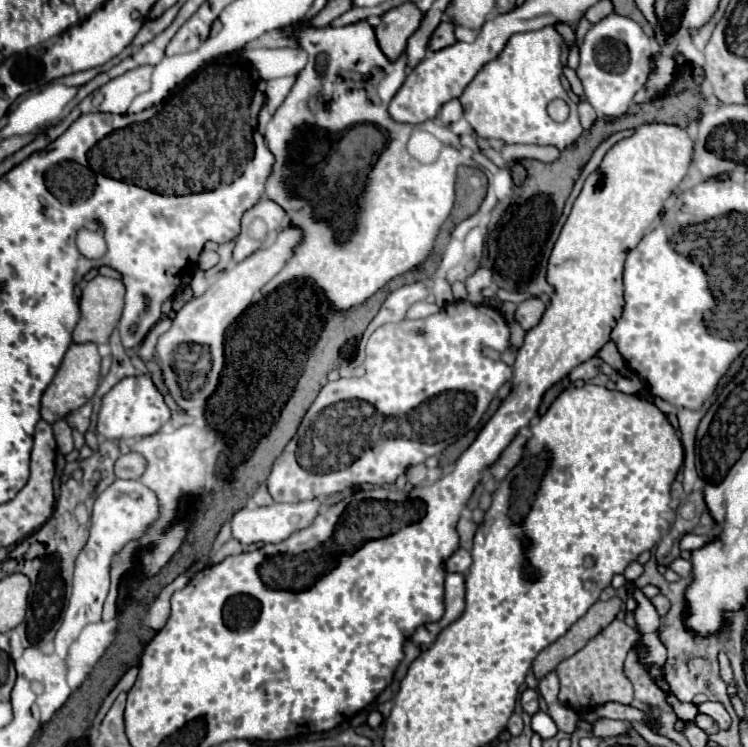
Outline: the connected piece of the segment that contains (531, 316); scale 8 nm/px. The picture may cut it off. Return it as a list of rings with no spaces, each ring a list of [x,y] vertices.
[[[528,298],[528,300],[518,304],[516,320],[524,330],[530,330],[540,322],[544,310],[546,310],[546,306],[544,306],[544,302],[540,298]]]

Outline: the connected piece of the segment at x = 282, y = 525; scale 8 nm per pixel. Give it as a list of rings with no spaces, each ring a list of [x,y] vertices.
[[[308,500],[308,502],[298,502],[298,504],[270,504],[270,506],[262,506],[262,508],[256,508],[256,510],[242,508],[232,518],[232,536],[242,544],[282,542],[292,532],[310,526],[318,512],[320,512],[320,502],[318,500]]]

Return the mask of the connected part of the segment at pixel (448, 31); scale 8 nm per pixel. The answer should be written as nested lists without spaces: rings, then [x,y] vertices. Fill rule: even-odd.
[[[442,22],[442,24],[434,30],[428,48],[430,48],[430,50],[442,50],[442,48],[450,46],[452,42],[456,42],[456,38],[454,38],[454,26],[452,26],[450,22]]]

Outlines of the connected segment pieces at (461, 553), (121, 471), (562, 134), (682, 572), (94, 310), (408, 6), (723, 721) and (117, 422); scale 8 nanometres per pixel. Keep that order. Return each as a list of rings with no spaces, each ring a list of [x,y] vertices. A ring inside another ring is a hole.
[[[458,548],[448,560],[446,560],[446,570],[448,572],[466,572],[472,564],[472,558],[470,558],[470,552],[464,550],[464,548]]]
[[[128,452],[124,456],[120,456],[116,460],[116,466],[114,466],[114,474],[116,478],[134,478],[138,480],[140,474],[144,474],[144,458],[140,458],[140,454],[136,452]]]
[[[546,26],[536,32],[520,32],[514,34],[504,46],[502,54],[488,62],[468,84],[464,94],[460,96],[464,118],[476,130],[476,134],[484,140],[504,140],[506,144],[552,144],[564,150],[584,132],[578,120],[576,102],[572,102],[562,88],[560,74],[560,34]],[[562,98],[570,106],[570,116],[566,122],[554,122],[546,106],[554,100]]]
[[[676,558],[670,568],[680,576],[680,578],[690,578],[690,570],[692,570],[692,564],[690,560],[684,560],[684,558]]]
[[[96,276],[82,288],[80,322],[74,328],[74,342],[106,344],[124,308],[124,286],[120,280]]]
[[[404,2],[382,16],[382,24],[376,28],[376,38],[388,60],[396,60],[408,42],[408,38],[418,30],[424,14],[414,2]]]
[[[704,702],[704,704],[698,706],[698,712],[710,716],[720,728],[730,726],[730,716],[728,716],[728,712],[724,710],[724,706],[720,702]]]
[[[152,374],[128,376],[122,378],[110,392],[102,398],[102,408],[98,414],[98,432],[106,440],[126,440],[126,438],[144,438],[154,436],[162,424],[170,422],[172,412],[160,394],[160,390],[152,382]]]

